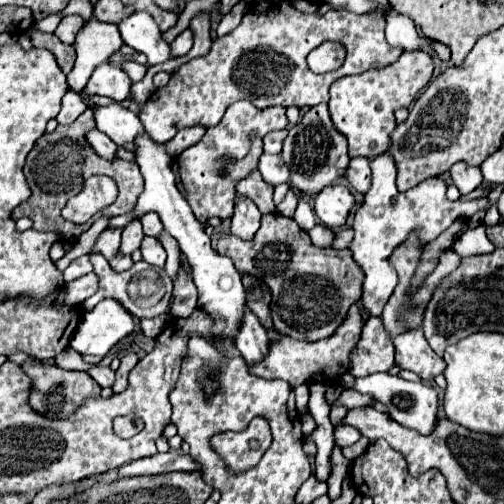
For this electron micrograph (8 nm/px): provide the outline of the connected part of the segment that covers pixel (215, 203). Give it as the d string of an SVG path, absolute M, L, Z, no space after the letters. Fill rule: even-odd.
M237 101L227 107L225 117L219 125L207 129L203 139L181 155L173 159L173 173L177 179L177 189L191 205L195 217L205 225L207 217L227 219L233 215L233 201L237 197L235 185L247 177L253 169L257 169L259 157L263 153L261 141L269 131L285 129L287 117L283 107L269 107L259 111L249 101Z

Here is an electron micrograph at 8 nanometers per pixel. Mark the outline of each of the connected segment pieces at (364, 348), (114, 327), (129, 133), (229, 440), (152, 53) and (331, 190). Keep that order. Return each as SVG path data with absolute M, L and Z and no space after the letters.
M369 317L363 325L361 339L353 349L349 373L353 377L367 377L371 373L389 371L393 367L395 347L379 317Z
M105 299L83 315L71 347L79 355L105 357L107 351L133 331L133 317L115 301Z
M111 103L107 107L93 105L93 113L97 129L105 133L109 139L113 139L113 143L117 145L133 143L135 135L143 131L137 113L129 111L127 107L121 107L119 103Z
M256 417L245 431L215 435L211 443L213 449L225 459L229 469L239 473L259 463L272 443L272 433L267 420Z
M135 11L133 15L125 17L117 27L123 43L147 55L149 65L161 65L171 59L169 45L163 41L159 27L149 13Z
M329 185L315 197L313 211L327 229L339 229L345 225L353 205L355 197L347 187Z

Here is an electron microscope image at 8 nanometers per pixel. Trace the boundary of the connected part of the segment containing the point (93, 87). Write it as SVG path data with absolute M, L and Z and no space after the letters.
M103 63L93 71L85 91L89 95L105 95L121 103L121 101L131 99L131 79L123 71L123 67Z

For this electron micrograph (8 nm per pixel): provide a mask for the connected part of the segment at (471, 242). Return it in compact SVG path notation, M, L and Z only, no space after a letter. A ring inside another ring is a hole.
M477 227L477 229L467 229L463 231L457 241L453 243L453 251L461 257L471 257L471 255L481 255L481 253L491 253L493 251L493 243L489 243L487 235L485 235L485 227Z

